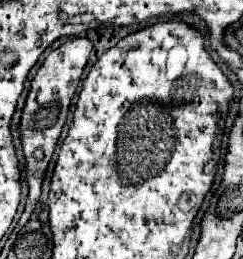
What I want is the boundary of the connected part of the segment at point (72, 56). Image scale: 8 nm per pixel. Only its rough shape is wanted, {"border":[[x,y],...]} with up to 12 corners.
{"border":[[68,40],[30,82],[18,126],[28,204],[66,124],[92,42]]}

